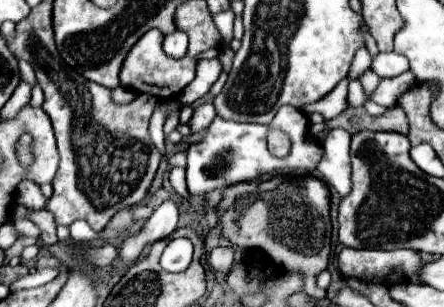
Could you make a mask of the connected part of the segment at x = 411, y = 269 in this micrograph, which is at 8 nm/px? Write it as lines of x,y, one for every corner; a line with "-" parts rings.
341,249
339,269
343,277
359,277
371,283
385,283
391,269
403,269
411,279
421,267
421,259
415,251
395,249
395,251
377,251
377,249

